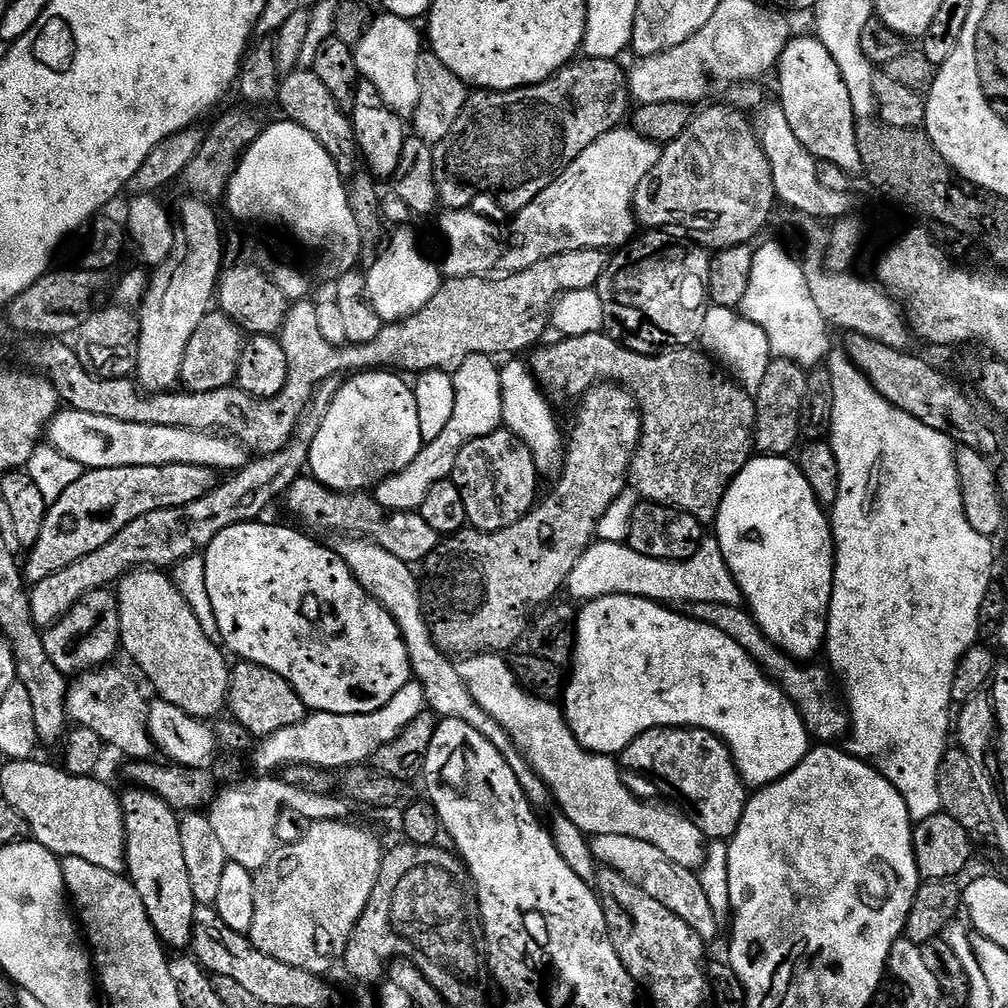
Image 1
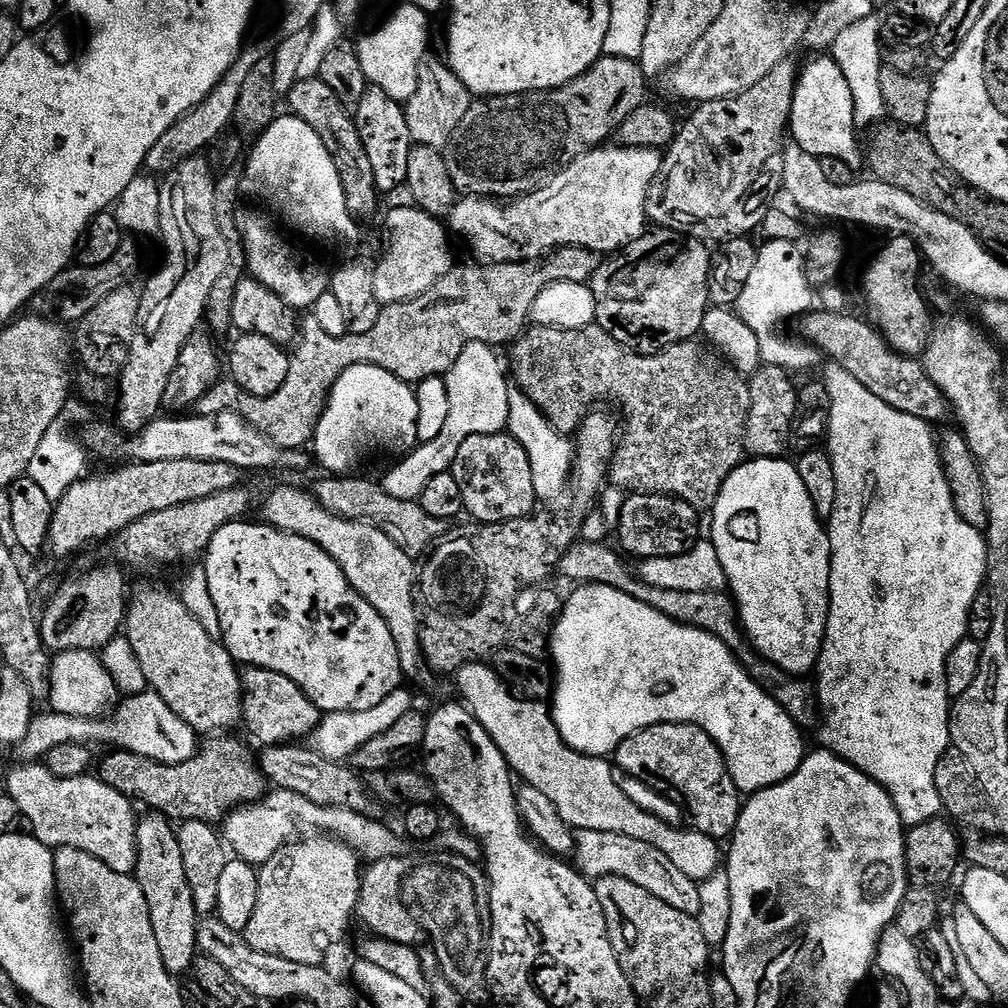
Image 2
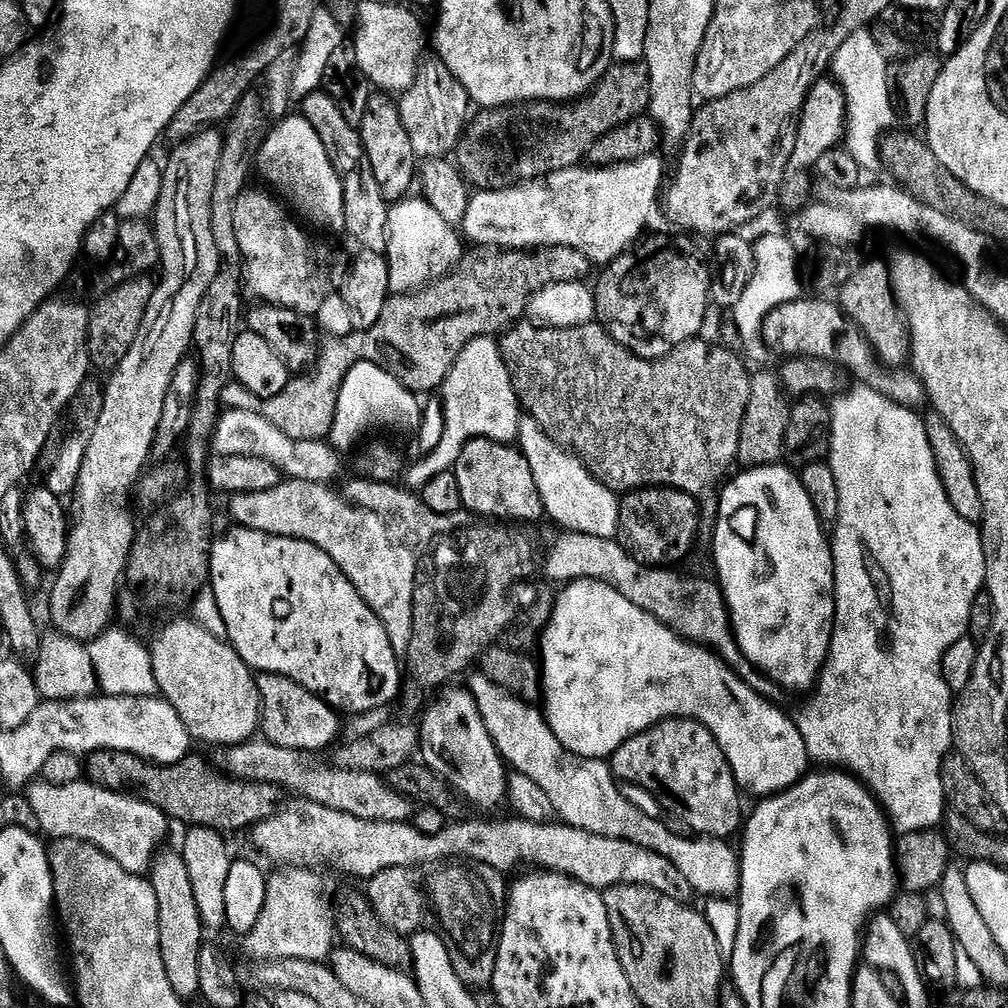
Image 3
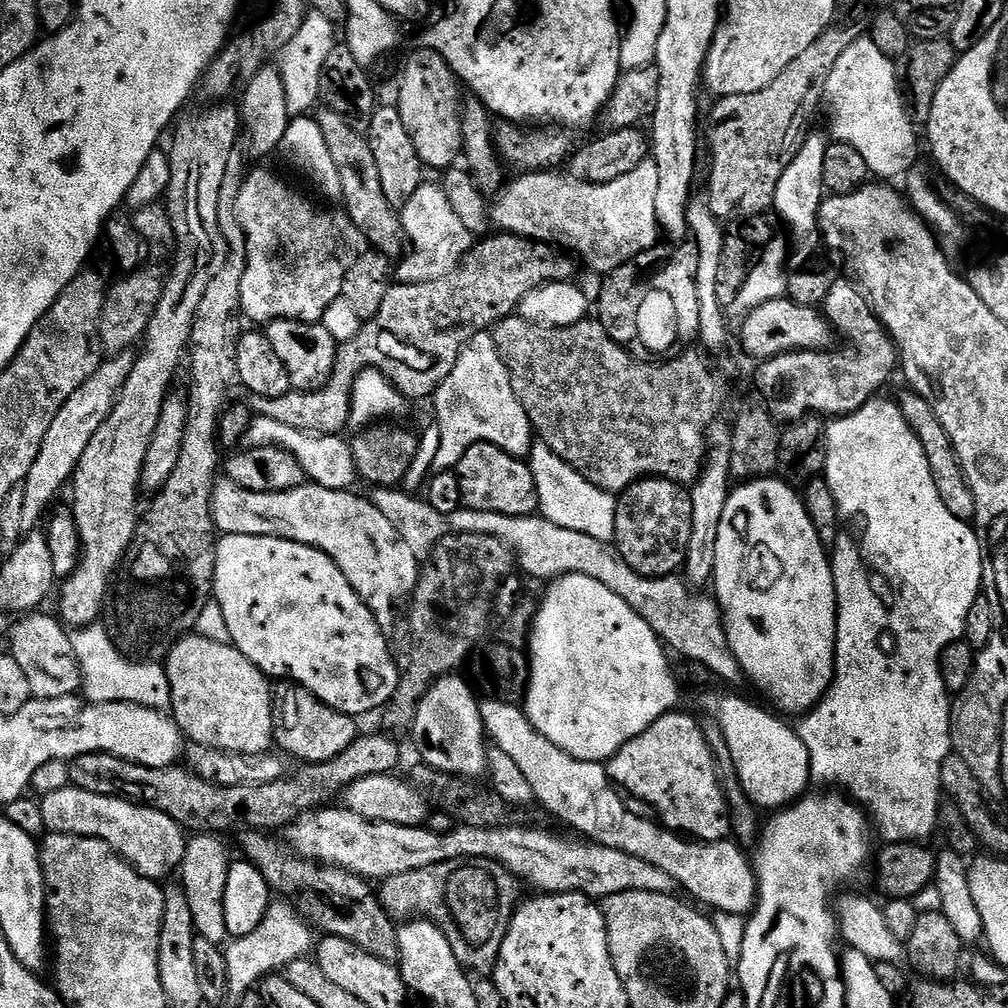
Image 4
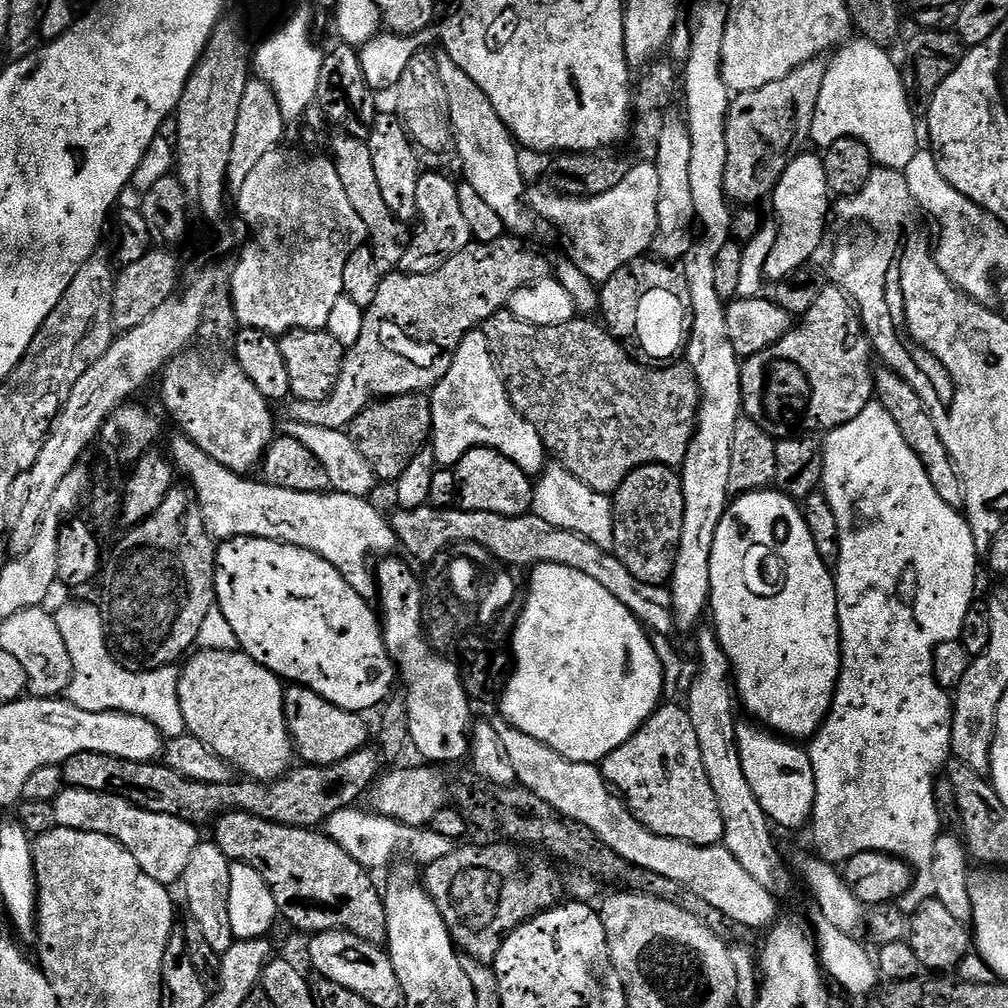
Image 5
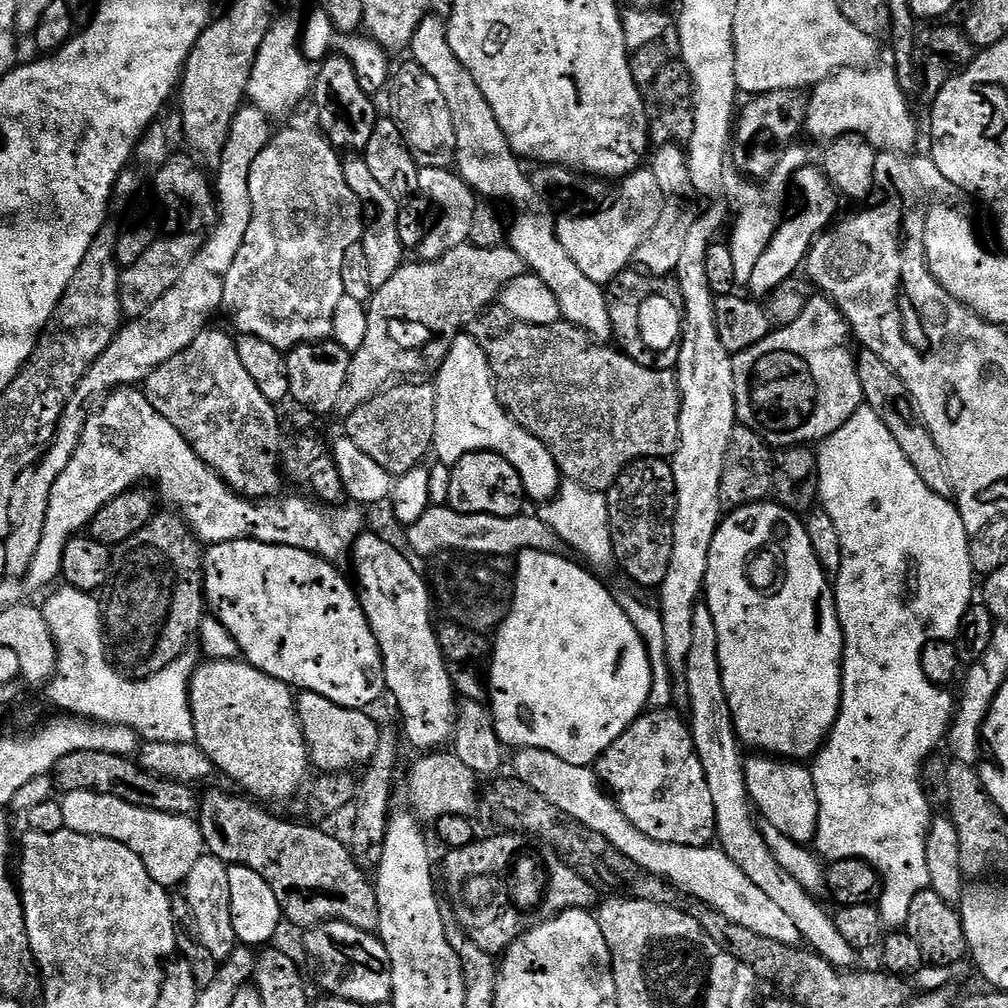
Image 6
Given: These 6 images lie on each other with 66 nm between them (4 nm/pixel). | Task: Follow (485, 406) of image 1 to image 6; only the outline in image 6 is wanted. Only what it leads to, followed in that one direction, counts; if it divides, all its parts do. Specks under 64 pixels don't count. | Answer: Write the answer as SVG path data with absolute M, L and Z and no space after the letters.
M461 334L450 346L442 366L434 376L436 390L436 409L434 410L434 438L432 439L432 452L439 463L449 466L457 464L468 452L496 452L518 474L524 483L524 495L529 501L547 502L560 490L562 477L560 468L556 465L556 459L550 454L550 450L534 434L530 434L517 420L509 416L508 411L500 404L500 398L496 394L496 381L492 378L492 367L488 365L486 354L482 346L470 334Z

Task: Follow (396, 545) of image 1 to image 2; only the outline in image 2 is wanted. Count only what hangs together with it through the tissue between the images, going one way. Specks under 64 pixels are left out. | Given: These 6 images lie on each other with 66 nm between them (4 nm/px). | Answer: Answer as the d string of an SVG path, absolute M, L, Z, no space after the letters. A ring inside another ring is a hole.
M332 474L328 480L320 480L314 487L317 502L330 514L347 520L363 520L376 525L387 534L395 544L413 558L425 555L437 542L445 539L450 532L447 520L430 518L426 510L415 500L398 500L386 494L383 483L363 480L357 474ZM425 551L425 552L424 552ZM424 552L424 553L423 553ZM421 555L421 556L420 556ZM420 556L420 557L419 557Z

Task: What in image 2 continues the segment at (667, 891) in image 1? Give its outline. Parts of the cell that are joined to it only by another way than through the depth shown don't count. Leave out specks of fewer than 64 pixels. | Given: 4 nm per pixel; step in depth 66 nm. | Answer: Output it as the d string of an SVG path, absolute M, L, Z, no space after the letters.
M579 830L576 832L576 850L574 864L581 876L595 882L607 876L626 878L626 882L634 882L634 886L642 886L642 890L650 890L654 898L662 898L666 906L674 906L674 910L682 910L682 914L700 916L702 898L700 884L686 878L658 846L650 846L650 842L638 842L638 838L626 838L626 834L610 834L606 830Z

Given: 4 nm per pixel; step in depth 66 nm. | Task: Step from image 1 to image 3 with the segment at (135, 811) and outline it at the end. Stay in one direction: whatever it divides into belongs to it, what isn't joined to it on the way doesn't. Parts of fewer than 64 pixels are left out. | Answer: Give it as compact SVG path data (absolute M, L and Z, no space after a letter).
M179 851L157 852L152 861L150 879L154 886L154 895L158 897L158 942L162 956L162 966L166 970L166 978L185 1002L194 1001L200 995L198 986L198 954L205 943L206 929L200 921L193 887L190 886L190 872L186 870L183 855Z

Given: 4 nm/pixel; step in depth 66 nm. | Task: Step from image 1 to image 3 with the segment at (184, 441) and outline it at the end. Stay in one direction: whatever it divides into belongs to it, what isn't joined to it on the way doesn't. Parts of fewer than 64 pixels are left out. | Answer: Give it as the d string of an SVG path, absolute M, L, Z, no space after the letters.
M229 408L221 411L216 422L216 429L212 433L211 447L215 455L244 455L264 459L290 480L331 485L332 479L340 472L341 457L331 443L324 440L286 438L282 430L278 430L270 422L266 422L266 418L252 413L251 410Z

